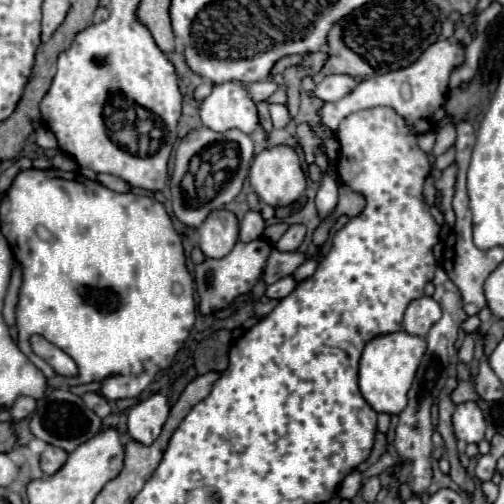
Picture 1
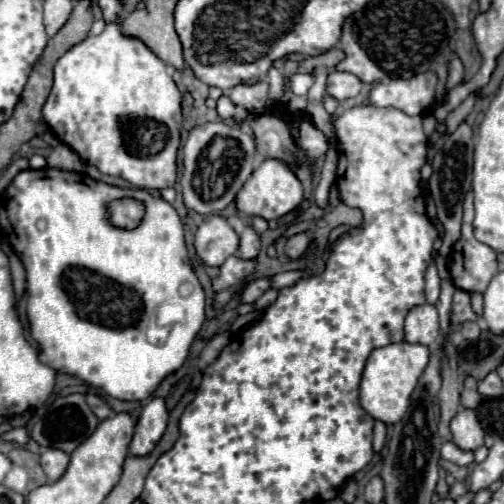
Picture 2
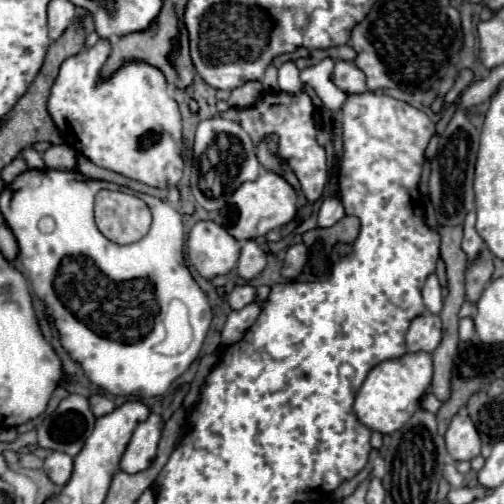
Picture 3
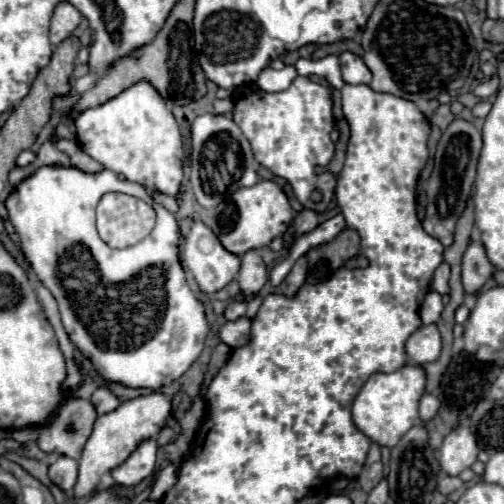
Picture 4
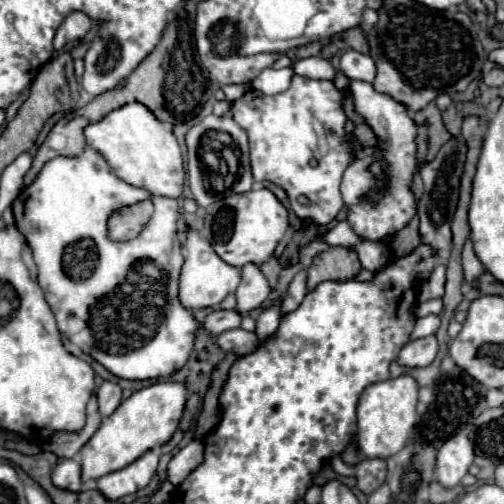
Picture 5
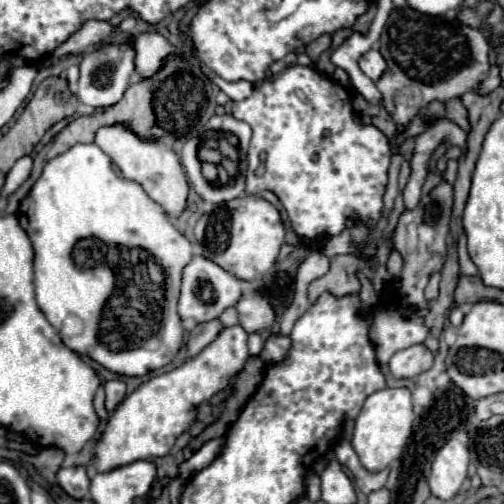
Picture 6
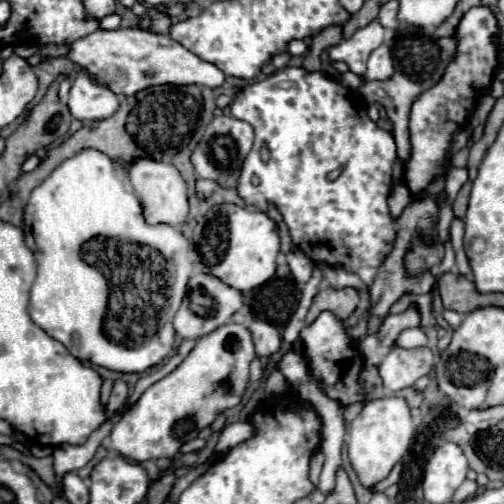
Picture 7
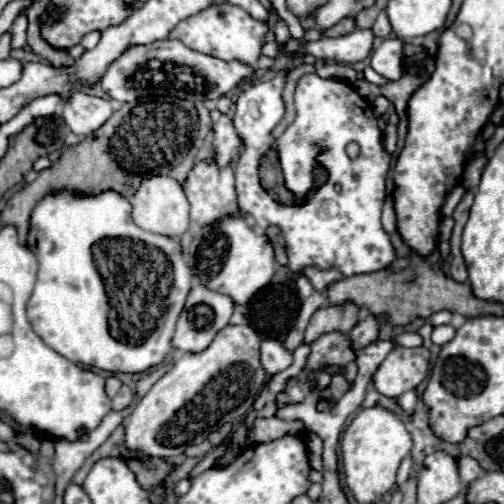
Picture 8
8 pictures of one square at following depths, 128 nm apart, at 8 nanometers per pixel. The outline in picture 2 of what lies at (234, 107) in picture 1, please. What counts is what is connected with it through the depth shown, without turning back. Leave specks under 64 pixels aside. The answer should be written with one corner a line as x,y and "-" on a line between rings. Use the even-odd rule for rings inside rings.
224,94
220,100
218,100
218,114
224,118
224,120
228,120
228,122
236,122
236,120
244,120
244,116
246,116
246,110
244,108
240,108
240,106
236,106
234,108
234,104
230,102
230,98

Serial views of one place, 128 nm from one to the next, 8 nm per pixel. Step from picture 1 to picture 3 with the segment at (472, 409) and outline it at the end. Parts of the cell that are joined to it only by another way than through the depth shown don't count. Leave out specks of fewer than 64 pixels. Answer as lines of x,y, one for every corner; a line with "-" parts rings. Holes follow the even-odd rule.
454,416
448,430
446,430
446,452
454,462
464,462
480,456
480,436
476,432
476,426
468,416

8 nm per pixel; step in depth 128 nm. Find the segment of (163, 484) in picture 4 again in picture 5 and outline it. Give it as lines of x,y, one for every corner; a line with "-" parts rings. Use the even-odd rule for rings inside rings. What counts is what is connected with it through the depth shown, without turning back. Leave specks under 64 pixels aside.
194,440
186,448
182,448
168,464
168,480
178,486
186,480
186,476
204,462
204,444

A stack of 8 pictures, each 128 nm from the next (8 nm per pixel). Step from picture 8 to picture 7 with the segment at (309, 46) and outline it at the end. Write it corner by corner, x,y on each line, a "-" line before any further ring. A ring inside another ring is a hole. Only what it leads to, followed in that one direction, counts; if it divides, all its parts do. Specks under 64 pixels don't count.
374,20
366,28
356,30
352,38
346,38
340,44
330,46
328,54
330,54
332,60
346,62
354,74
358,74
358,76
364,78
368,56
382,42
384,42
384,28

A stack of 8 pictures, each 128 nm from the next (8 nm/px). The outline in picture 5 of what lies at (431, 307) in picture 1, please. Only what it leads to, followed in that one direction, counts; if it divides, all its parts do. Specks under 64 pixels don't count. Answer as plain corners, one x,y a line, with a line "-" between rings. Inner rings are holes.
426,336
420,340
412,340
408,342
400,354
398,354
398,364
400,366
408,366
408,368
416,368
416,366
428,366
438,352
438,342
436,336

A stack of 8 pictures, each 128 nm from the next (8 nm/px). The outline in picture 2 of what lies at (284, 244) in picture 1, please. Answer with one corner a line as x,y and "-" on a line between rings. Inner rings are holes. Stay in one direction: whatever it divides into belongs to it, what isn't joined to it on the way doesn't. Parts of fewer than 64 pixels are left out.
296,234
296,236
288,238
288,242
286,242
286,246
284,246
284,254
286,254
288,258
296,260
296,258
300,258
308,249
308,242
310,242
310,240
308,240
306,234

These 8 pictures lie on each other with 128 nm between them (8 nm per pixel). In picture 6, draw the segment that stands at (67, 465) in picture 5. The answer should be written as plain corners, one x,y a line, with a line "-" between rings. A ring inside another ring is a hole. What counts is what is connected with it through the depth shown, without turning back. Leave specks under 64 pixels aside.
72,466
72,468
60,468
58,470
58,484
62,486
62,490
76,498
76,500
84,500
88,498
88,490
90,490
90,480
86,474
86,468
82,466

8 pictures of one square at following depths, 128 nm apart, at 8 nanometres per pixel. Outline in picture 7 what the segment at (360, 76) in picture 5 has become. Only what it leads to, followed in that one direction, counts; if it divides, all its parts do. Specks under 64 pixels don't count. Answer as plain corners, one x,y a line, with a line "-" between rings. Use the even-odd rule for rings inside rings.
386,44
378,46
370,58
368,58
368,70
366,70
366,80
388,80
394,72
390,48

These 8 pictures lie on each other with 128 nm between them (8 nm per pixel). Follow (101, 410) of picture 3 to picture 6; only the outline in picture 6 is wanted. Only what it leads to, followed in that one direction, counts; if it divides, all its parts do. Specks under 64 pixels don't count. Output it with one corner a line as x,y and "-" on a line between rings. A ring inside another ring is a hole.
110,380
104,384
104,388
106,388
106,408
108,412
114,412
116,406
126,396
126,384
122,380

